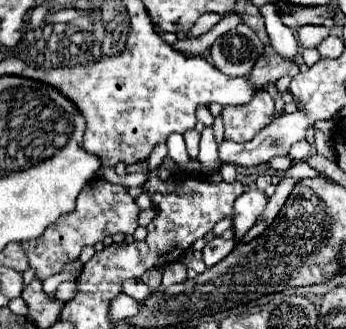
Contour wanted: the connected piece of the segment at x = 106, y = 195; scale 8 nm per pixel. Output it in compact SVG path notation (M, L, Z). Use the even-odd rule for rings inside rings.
M93 180L81 190L73 212L59 216L57 222L53 222L39 238L23 242L23 250L29 258L29 266L37 272L39 280L45 280L57 274L67 262L79 258L83 246L93 246L101 242L105 236L113 236L117 232L133 234L137 228L137 216L139 216L139 208L135 200L129 196L125 186L109 184L105 180Z

